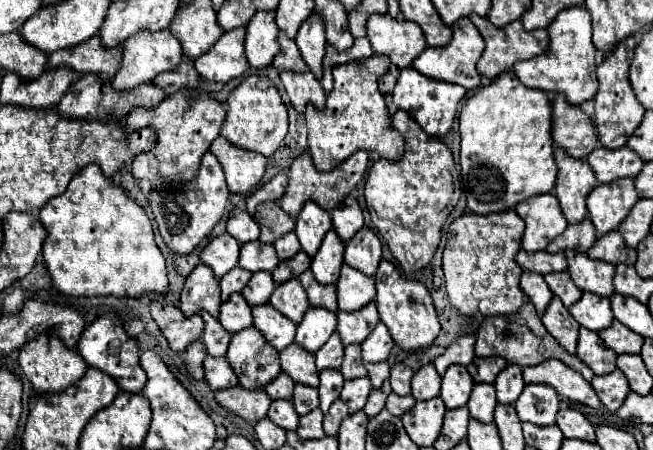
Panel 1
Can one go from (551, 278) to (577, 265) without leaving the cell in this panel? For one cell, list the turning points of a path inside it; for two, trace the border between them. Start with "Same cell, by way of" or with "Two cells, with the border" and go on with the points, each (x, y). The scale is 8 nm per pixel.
Two cells, with the border (567, 270), (570, 272), (570, 277), (572, 278), (572, 281), (583, 292)

